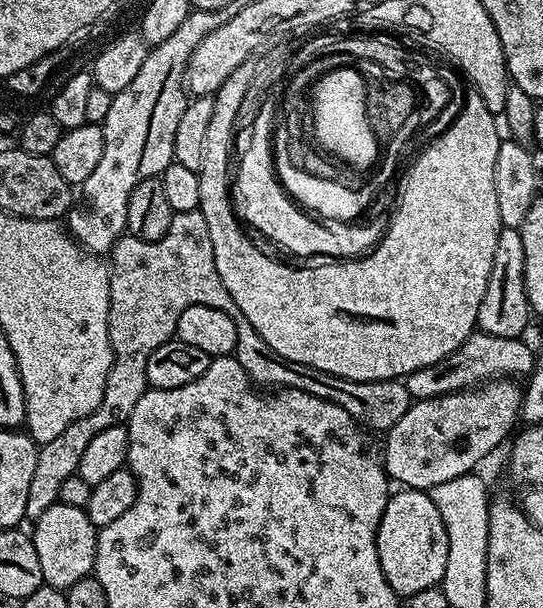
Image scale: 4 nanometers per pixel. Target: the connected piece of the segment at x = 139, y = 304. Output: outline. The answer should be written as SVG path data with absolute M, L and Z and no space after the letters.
M198 209L174 214L169 223L169 231L156 241L142 241L130 235L120 237L110 251L109 268L111 282L109 283L107 326L111 340L112 359L111 370L105 379L105 395L101 399L97 411L85 415L85 419L77 419L77 423L69 423L69 427L65 427L65 431L61 431L61 435L57 435L57 439L49 439L49 443L39 446L37 467L34 468L33 479L29 483L28 518L39 517L50 505L58 502L61 483L65 483L65 479L78 474L81 454L98 433L105 431L105 427L122 425L129 419L133 407L137 407L137 399L141 399L141 395L149 388L147 383L149 355L153 355L153 351L157 351L157 347L161 347L166 341L175 337L177 319L181 319L181 311L185 311L185 307L193 307L194 305L217 307L217 311L225 311L225 315L229 315L229 319L233 319L233 327L237 327L237 343L233 356L239 360L241 367L245 367L247 378L256 386L268 385L268 390L271 391L296 389L297 391L305 391L309 395L317 395L317 399L337 403L337 407L349 411L352 419L371 431L376 431L375 429L386 431L393 428L397 419L401 419L401 415L405 415L405 411L409 411L409 407L413 403L413 398L409 395L407 386L402 380L350 381L349 379L341 379L337 375L329 375L329 371L317 371L313 367L305 367L305 363L286 361L284 357L277 355L277 351L273 351L273 347L269 347L269 343L265 343L265 339L261 339L261 335L257 335L257 331L253 331L253 323L249 323L249 319L245 319L245 315L241 315L241 307L237 307L237 303L233 303L233 295L229 295L229 291L225 291L225 283L221 283L221 275L217 275L217 263L213 263L213 239L209 239L209 227L205 227L205 219L199 214Z

